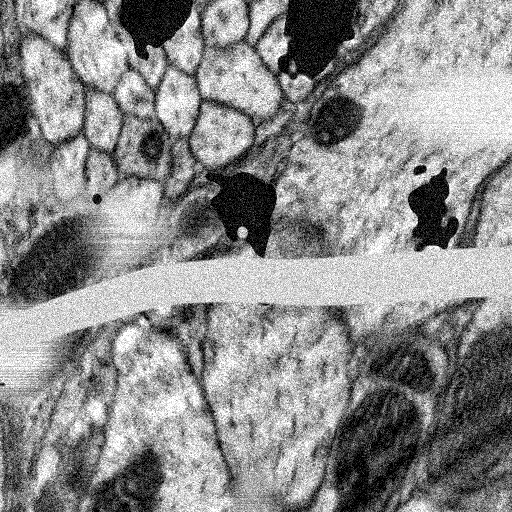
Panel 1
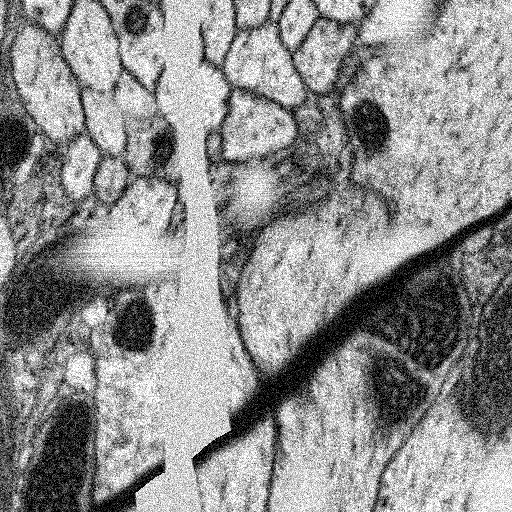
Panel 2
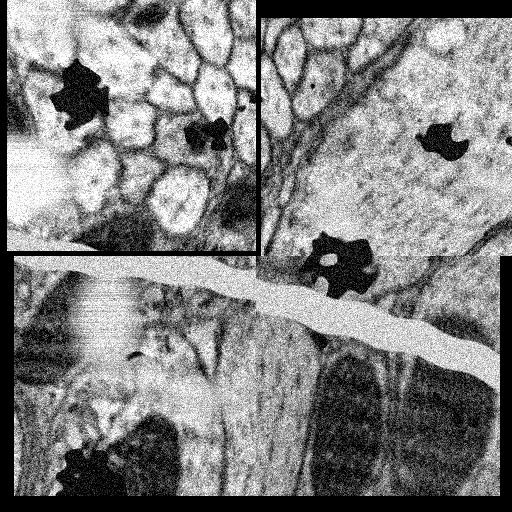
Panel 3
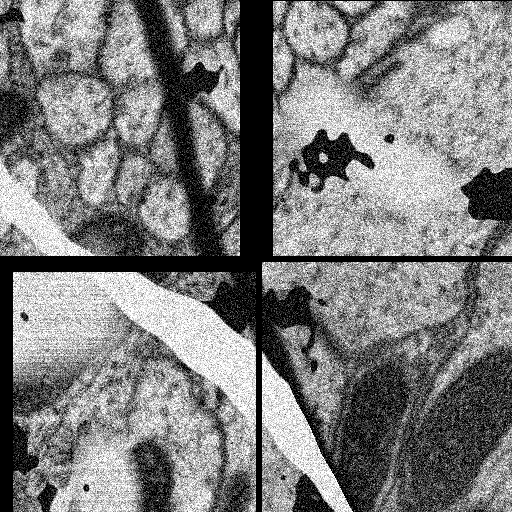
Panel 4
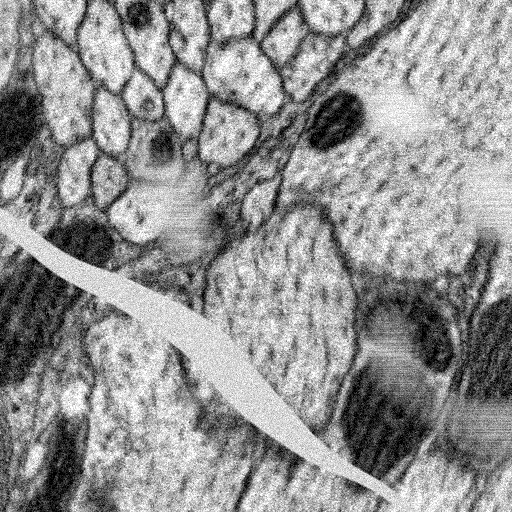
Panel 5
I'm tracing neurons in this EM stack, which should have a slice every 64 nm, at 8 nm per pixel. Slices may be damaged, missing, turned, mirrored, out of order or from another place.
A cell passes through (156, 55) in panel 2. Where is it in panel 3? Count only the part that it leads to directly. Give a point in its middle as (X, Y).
(153, 19)

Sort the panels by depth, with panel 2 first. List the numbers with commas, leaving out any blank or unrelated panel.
2, 5, 1, 3, 4

